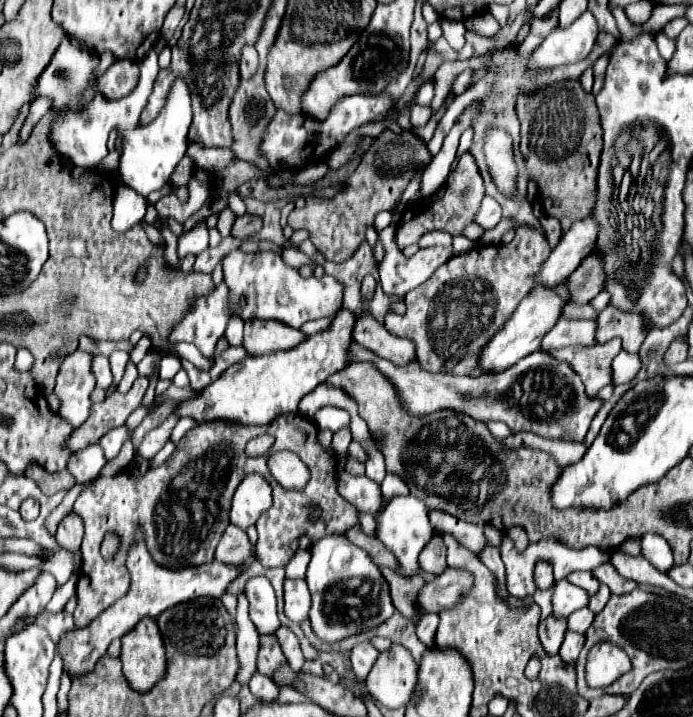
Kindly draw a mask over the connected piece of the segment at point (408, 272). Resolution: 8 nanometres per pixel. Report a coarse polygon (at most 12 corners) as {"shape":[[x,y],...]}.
{"shape":[[394,228],[380,232],[388,256],[378,265],[382,290],[404,296],[452,258],[452,246],[432,246],[406,258]]}

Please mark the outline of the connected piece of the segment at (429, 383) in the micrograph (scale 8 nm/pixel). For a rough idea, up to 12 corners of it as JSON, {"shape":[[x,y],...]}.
{"shape":[[534,352],[480,378],[378,364],[404,408],[442,408],[554,438],[568,408],[600,408],[568,364]]}

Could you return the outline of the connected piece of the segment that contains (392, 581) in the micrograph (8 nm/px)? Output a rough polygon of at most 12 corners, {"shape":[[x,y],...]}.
{"shape":[[390,568],[380,572],[390,586],[394,608],[416,622],[412,596],[420,592],[424,578],[400,580]]}

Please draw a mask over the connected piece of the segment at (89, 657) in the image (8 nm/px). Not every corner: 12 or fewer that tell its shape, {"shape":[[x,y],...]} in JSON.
{"shape":[[136,528],[132,586],[88,628],[62,636],[70,678],[142,618],[202,596],[220,598],[242,570],[218,560],[160,568]]}

